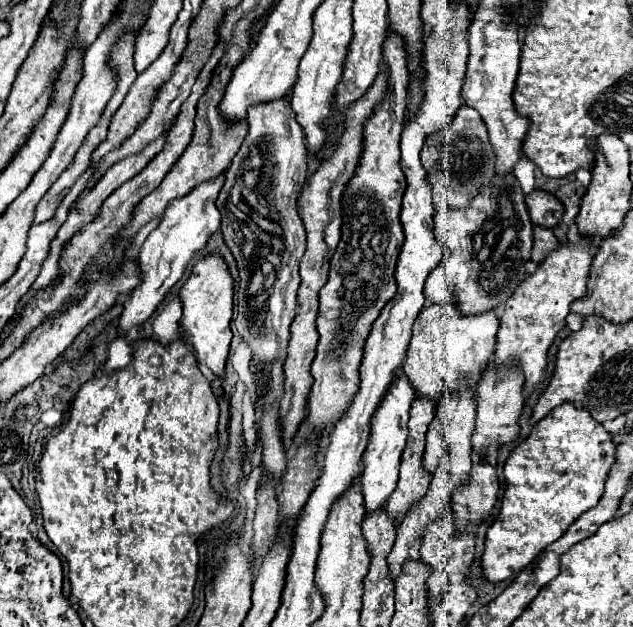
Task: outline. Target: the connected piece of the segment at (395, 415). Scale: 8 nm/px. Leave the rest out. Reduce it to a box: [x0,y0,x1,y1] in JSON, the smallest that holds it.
[360,376,414,514]

